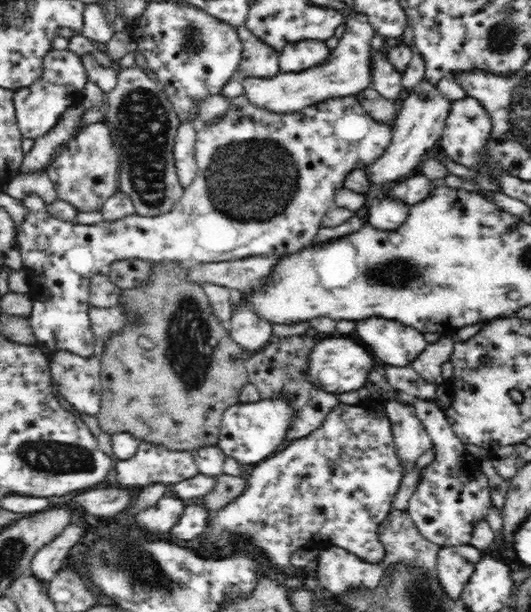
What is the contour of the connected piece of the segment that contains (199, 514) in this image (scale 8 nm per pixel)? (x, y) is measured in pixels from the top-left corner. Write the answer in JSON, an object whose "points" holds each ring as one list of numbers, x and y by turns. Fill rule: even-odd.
{"points":[[187,505,169,533,177,542,191,544,196,537,200,537,200,534,204,533,205,523,209,517,210,511,207,511,203,505]]}

